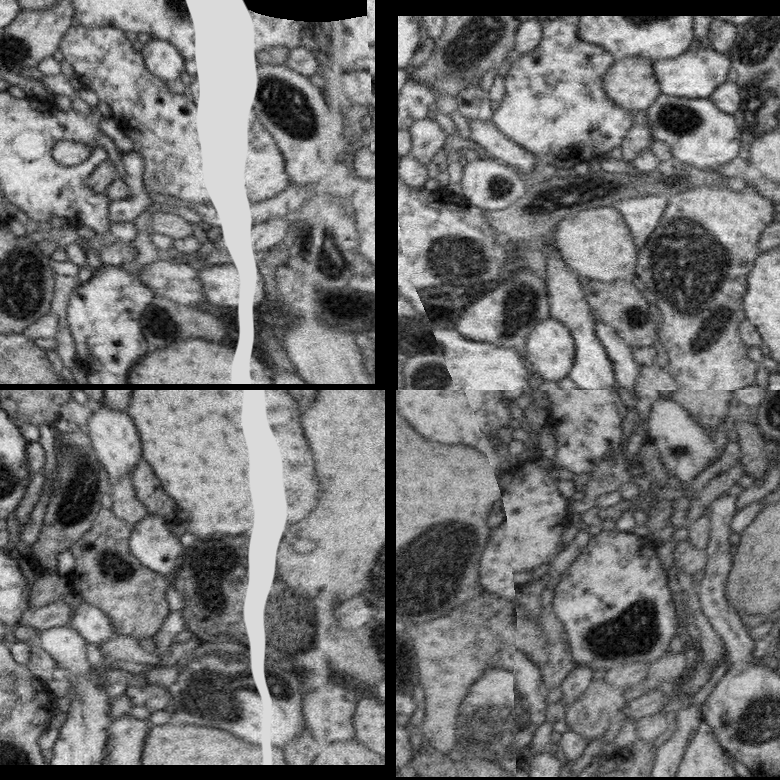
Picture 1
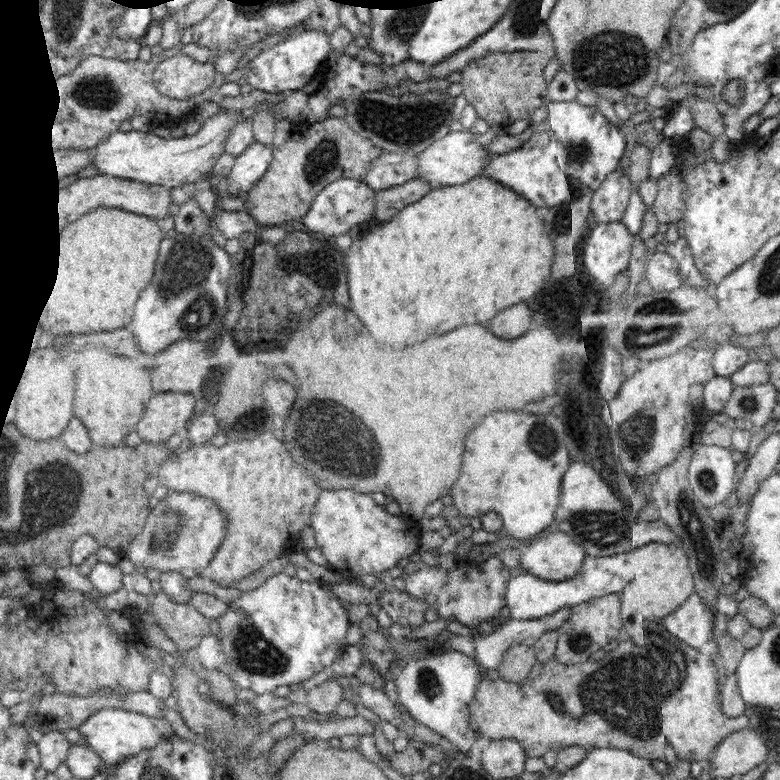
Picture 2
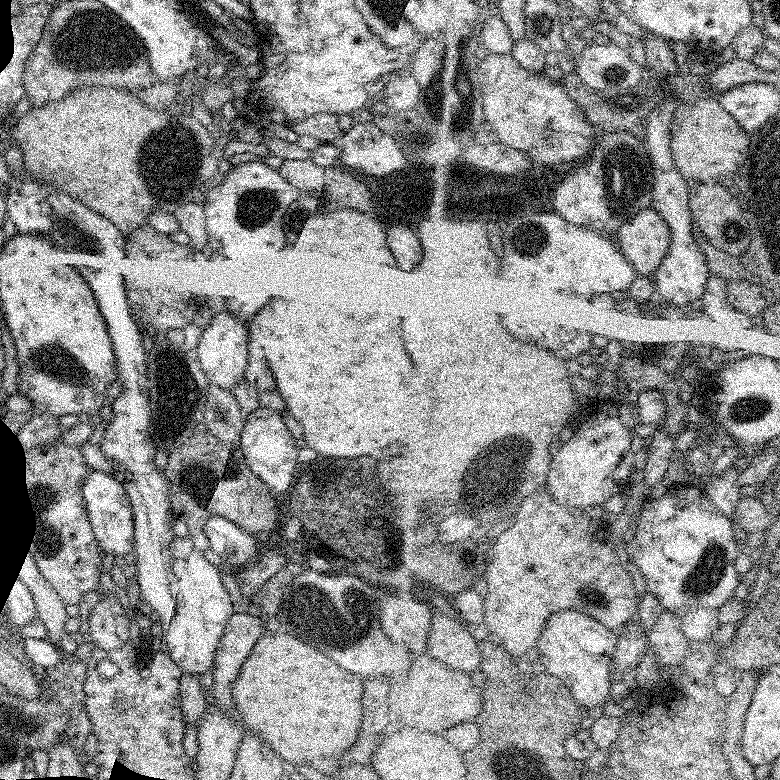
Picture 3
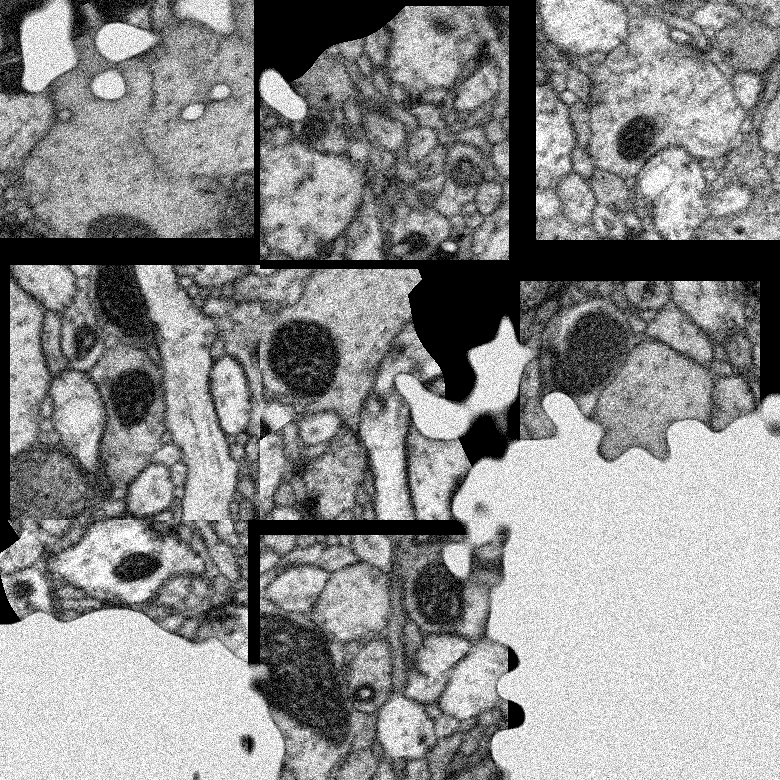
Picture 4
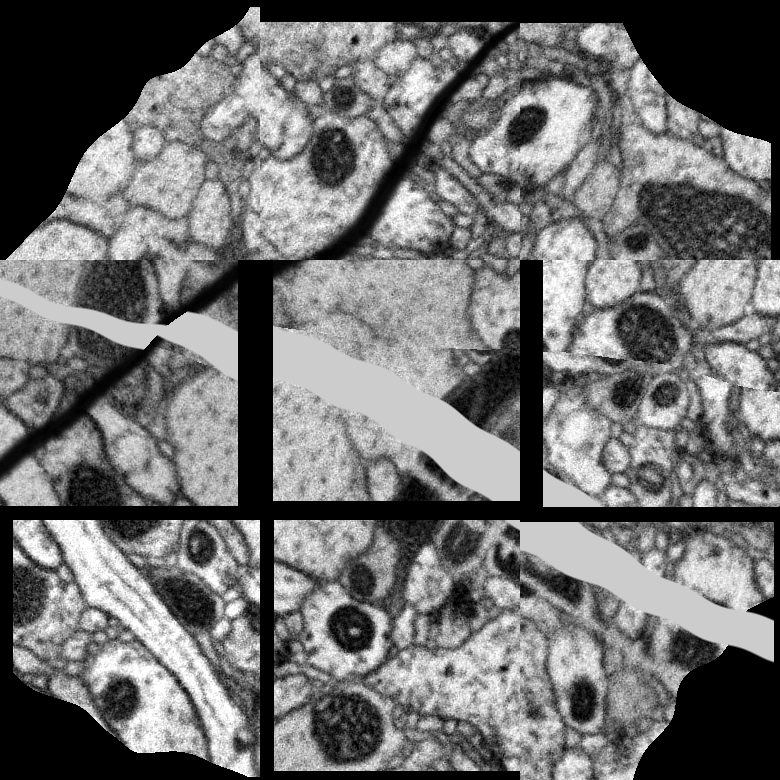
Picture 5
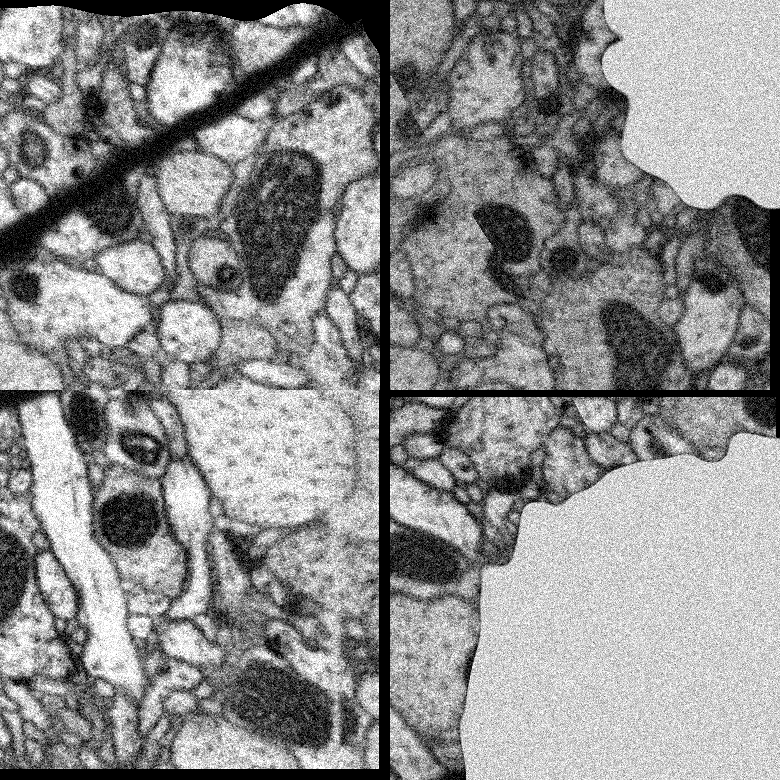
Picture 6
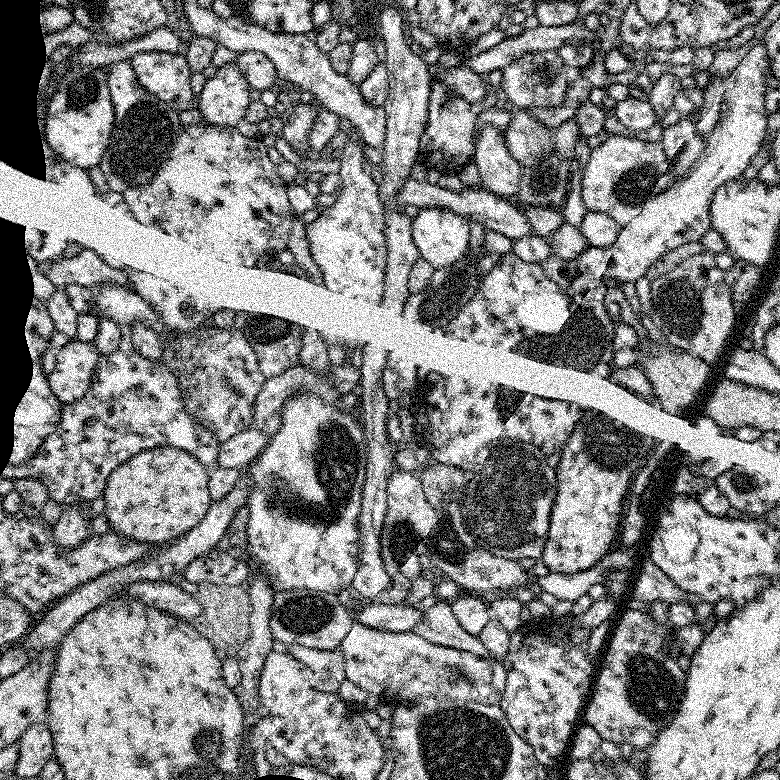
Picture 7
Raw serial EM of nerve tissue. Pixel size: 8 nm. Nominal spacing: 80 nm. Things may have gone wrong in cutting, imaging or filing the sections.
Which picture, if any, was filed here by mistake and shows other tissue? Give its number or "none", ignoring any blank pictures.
7

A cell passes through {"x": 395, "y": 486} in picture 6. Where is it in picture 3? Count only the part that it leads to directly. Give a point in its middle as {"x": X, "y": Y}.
{"x": 174, "y": 43}

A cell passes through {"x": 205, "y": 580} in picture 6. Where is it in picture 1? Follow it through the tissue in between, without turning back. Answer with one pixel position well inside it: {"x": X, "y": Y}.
{"x": 149, "y": 540}

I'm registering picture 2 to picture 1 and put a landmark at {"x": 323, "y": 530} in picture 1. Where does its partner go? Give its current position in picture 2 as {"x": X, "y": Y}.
{"x": 355, "y": 344}

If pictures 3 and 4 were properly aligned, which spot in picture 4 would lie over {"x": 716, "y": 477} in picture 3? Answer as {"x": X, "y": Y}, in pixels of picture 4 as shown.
{"x": 188, "y": 611}

